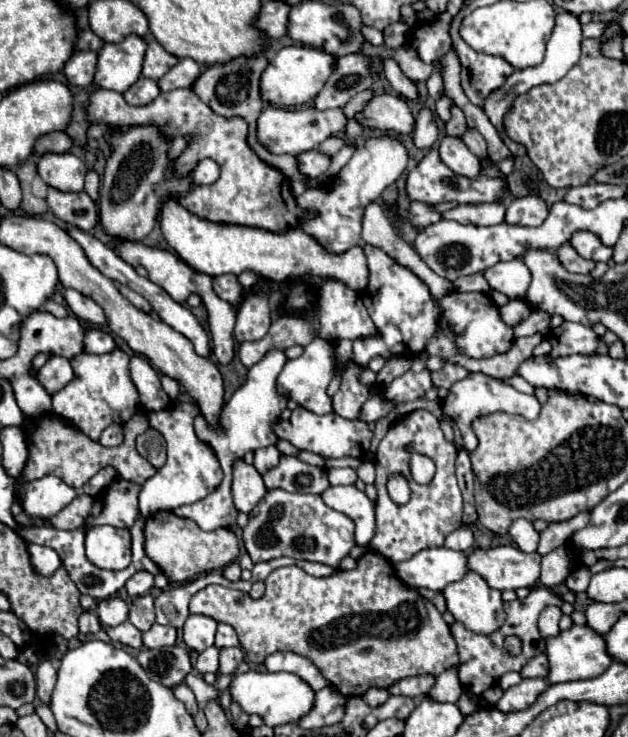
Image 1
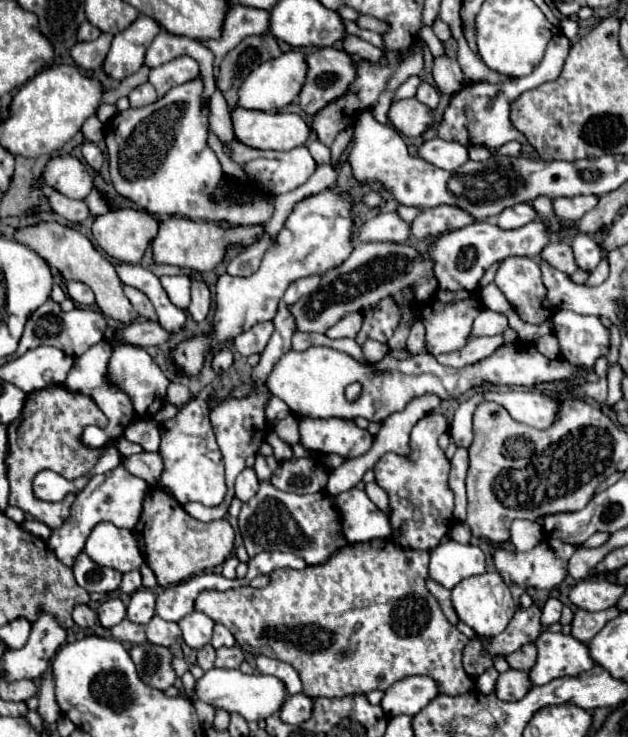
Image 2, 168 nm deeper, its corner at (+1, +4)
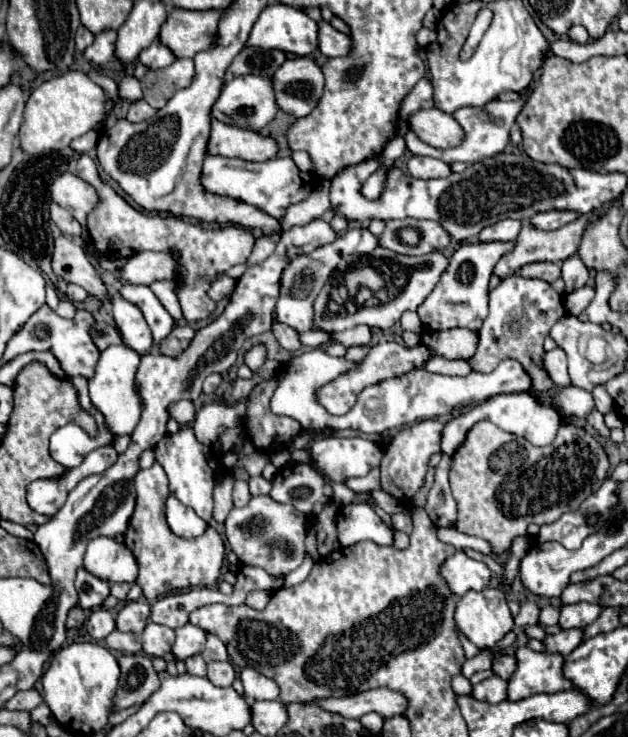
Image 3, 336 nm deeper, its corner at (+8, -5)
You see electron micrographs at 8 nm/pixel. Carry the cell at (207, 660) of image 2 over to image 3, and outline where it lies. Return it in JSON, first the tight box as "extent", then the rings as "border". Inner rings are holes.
{"extent":[185,654,207,676],"border":[[[201,654],[187,658],[185,664],[187,664],[187,672],[193,674],[193,676],[205,676],[205,672],[207,672],[207,666],[205,666],[205,660],[203,660]]]}

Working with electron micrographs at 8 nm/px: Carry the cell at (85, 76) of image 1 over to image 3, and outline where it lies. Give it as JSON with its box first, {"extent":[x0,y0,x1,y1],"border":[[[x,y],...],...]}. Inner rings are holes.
{"extent":[83,30,115,66],"border":[[[105,30],[103,34],[95,36],[95,42],[83,52],[83,58],[95,66],[107,64],[115,56],[115,30]]]}

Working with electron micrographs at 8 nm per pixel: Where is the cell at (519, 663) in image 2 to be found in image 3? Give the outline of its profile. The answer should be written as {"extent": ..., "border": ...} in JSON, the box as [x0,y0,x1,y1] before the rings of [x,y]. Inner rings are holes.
{"extent":[493,654,517,680],"border":[[[501,654],[493,662],[493,672],[503,680],[509,680],[513,676],[515,668],[517,668],[517,658],[509,656],[509,654]]]}

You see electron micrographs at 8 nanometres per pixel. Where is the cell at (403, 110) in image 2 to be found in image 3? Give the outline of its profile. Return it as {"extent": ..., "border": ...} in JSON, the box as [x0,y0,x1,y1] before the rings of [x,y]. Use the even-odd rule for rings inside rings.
{"extent":[409,108,463,148],"border":[[[437,108],[419,110],[409,116],[409,130],[435,148],[451,148],[463,140],[463,130],[455,118]]]}

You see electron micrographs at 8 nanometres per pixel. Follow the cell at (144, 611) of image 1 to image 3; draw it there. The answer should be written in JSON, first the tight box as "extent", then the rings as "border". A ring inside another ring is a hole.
{"extent":[117,600,149,634],"border":[[[145,600],[127,602],[117,614],[117,628],[123,632],[141,634],[149,620],[149,604]]]}

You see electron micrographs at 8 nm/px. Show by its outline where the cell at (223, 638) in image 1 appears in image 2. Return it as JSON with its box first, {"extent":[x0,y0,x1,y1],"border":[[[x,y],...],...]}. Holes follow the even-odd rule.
{"extent":[212,625,236,649],"border":[[[214,625],[214,635],[212,635],[212,647],[220,649],[220,647],[234,647],[236,639],[234,635],[224,627],[224,625]]]}

